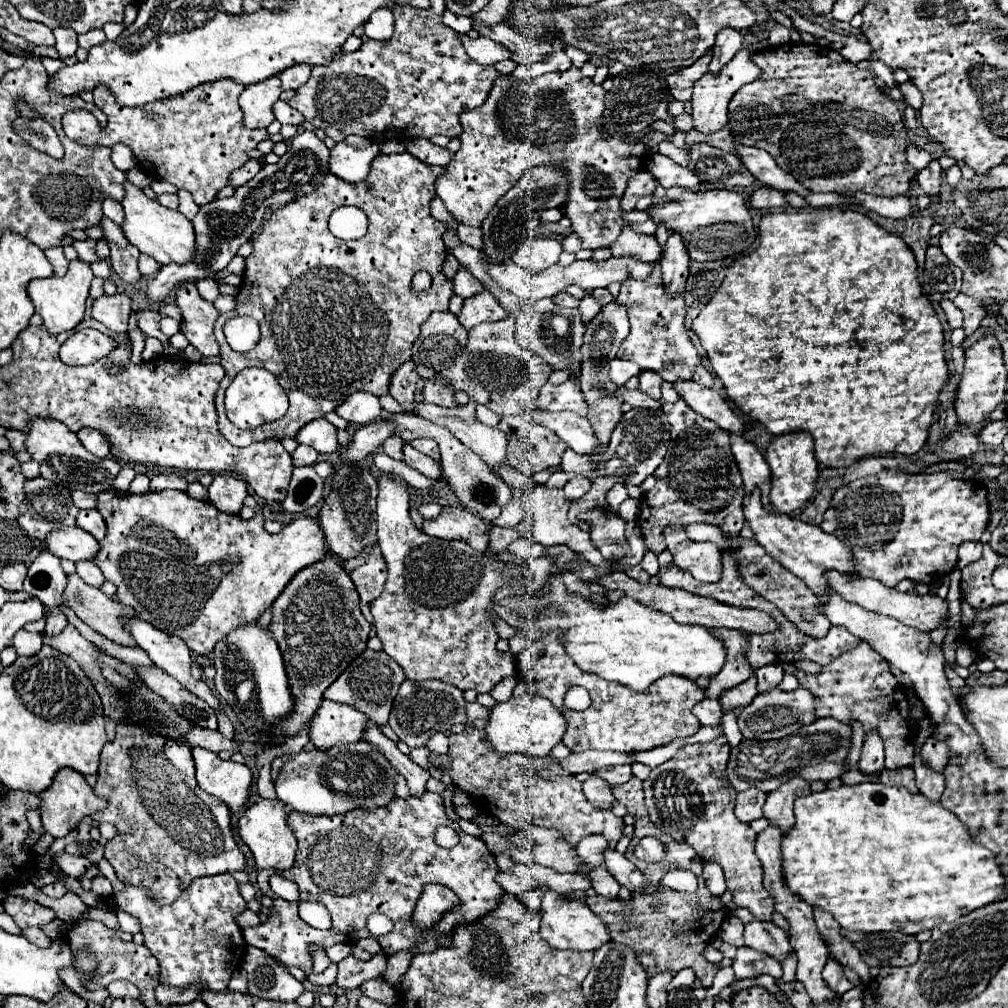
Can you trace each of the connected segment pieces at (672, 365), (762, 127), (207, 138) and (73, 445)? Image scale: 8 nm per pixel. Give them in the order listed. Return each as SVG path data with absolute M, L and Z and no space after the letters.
M659 264L653 266L653 272L645 280L625 280L621 284L621 292L615 298L615 302L627 308L629 322L631 322L631 332L621 342L621 358L623 360L637 362L643 370L656 370L667 382L674 383L679 378L683 378L683 380L693 378L695 368L703 363L702 359L706 353L703 347L695 350L693 342L689 340L687 330L683 326L685 300L681 296L671 298L665 292L665 286L661 282Z
M791 42L791 44L777 46L777 48L759 50L755 54L751 54L751 58L761 68L763 78L751 82L751 84L745 84L731 98L731 104L729 104L729 124L727 126L729 126L735 142L741 142L745 146L755 146L755 148L767 150L785 172L789 172L797 182L801 182L811 192L847 192L847 190L851 190L851 192L867 192L867 194L873 194L873 196L889 196L889 198L911 196L909 182L917 174L917 170L905 158L905 152L907 152L907 146L911 144L911 140L907 136L907 130L905 130L905 124L903 124L903 118L901 118L901 112L899 112L897 104L879 90L879 86L875 84L873 72L859 70L855 64L851 64L849 60L845 60L833 48L819 46L819 44L793 44Z
M219 80L211 84L197 86L185 94L173 98L163 98L143 108L125 108L115 102L105 88L95 88L95 106L101 108L109 124L99 128L97 120L83 110L73 110L63 116L65 134L79 144L101 144L115 146L117 142L131 148L139 166L157 178L175 184L179 190L187 190L195 204L203 206L217 198L217 192L229 184L231 172L241 168L249 158L247 150L255 148L269 134L267 130L247 130L243 128L243 112L237 104L243 86L233 80Z
M33 418L25 436L25 450L31 454L31 460L39 462L41 478L51 480L53 484L61 484L67 490L83 490L93 494L113 488L113 480L121 470L121 462L113 458L97 458L87 452L77 434L73 434L65 424L53 418Z

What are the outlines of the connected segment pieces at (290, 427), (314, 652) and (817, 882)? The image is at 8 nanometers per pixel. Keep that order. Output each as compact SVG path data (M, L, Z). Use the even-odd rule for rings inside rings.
M407 152L391 156L379 154L363 182L347 184L337 176L327 174L313 194L273 210L269 220L265 220L261 232L253 240L253 254L245 260L237 308L221 314L215 322L215 338L219 342L219 352L223 358L221 364L225 368L225 378L217 390L215 408L219 416L219 430L233 446L249 446L265 438L295 438L301 426L325 416L327 412L333 412L353 392L365 390L375 396L389 394L389 378L401 362L411 358L411 348L419 338L421 324L431 312L445 312L449 308L449 298L453 296L453 282L445 278L441 270L447 256L441 236L447 230L447 224L431 216L431 200L435 198L433 184L441 174L445 174L443 166L425 166L425 162L409 156ZM339 206L357 206L367 214L369 230L363 238L343 242L329 232L327 220ZM419 270L429 272L433 278L431 288L423 292L415 292L411 288L413 274ZM235 316L251 316L261 326L261 340L245 354L233 352L223 336L223 324ZM247 366L267 366L289 398L289 410L283 418L277 422L267 422L265 426L249 432L229 422L223 406L225 388L231 384L235 374Z
M327 554L323 562L303 568L273 602L271 632L273 630L293 694L293 714L277 722L277 730L271 730L267 744L285 744L285 740L297 736L317 712L327 686L333 684L347 664L367 648L371 624L365 622L359 610L359 596L349 574L333 554Z
M863 782L855 786L841 786L837 790L823 790L817 794L809 794L805 798L795 800L795 818L797 824L789 834L783 836L783 872L785 872L785 882L787 886L801 896L811 906L819 906L823 910L829 910L835 920L841 924L845 930L859 930L859 932L887 932L887 930L897 930L909 936L915 936L923 930L931 930L939 926L941 922L953 922L977 908L983 908L987 904L999 902L1005 896L1005 884L1007 878L1001 874L1001 866L995 860L995 854L987 850L985 846L977 844L971 836L967 826L949 810L941 806L941 802L933 802L925 798L923 794L911 794L903 786L883 786L881 782Z

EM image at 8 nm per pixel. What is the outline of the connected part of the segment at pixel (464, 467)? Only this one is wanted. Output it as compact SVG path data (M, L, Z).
M393 414L389 418L389 422L397 424L397 434L403 440L415 440L415 438L431 438L439 444L441 448L441 456L443 456L443 476L449 480L451 488L455 490L459 504L467 510L471 510L473 514L481 516L483 520L493 522L499 516L499 508L511 500L511 488L497 476L491 474L489 466L485 466L485 462L473 454L473 450L469 450L467 446L463 446L447 428L437 426L429 420L423 420L415 414Z

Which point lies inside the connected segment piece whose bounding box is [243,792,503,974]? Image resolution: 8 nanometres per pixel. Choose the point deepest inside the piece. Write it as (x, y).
(364, 861)

